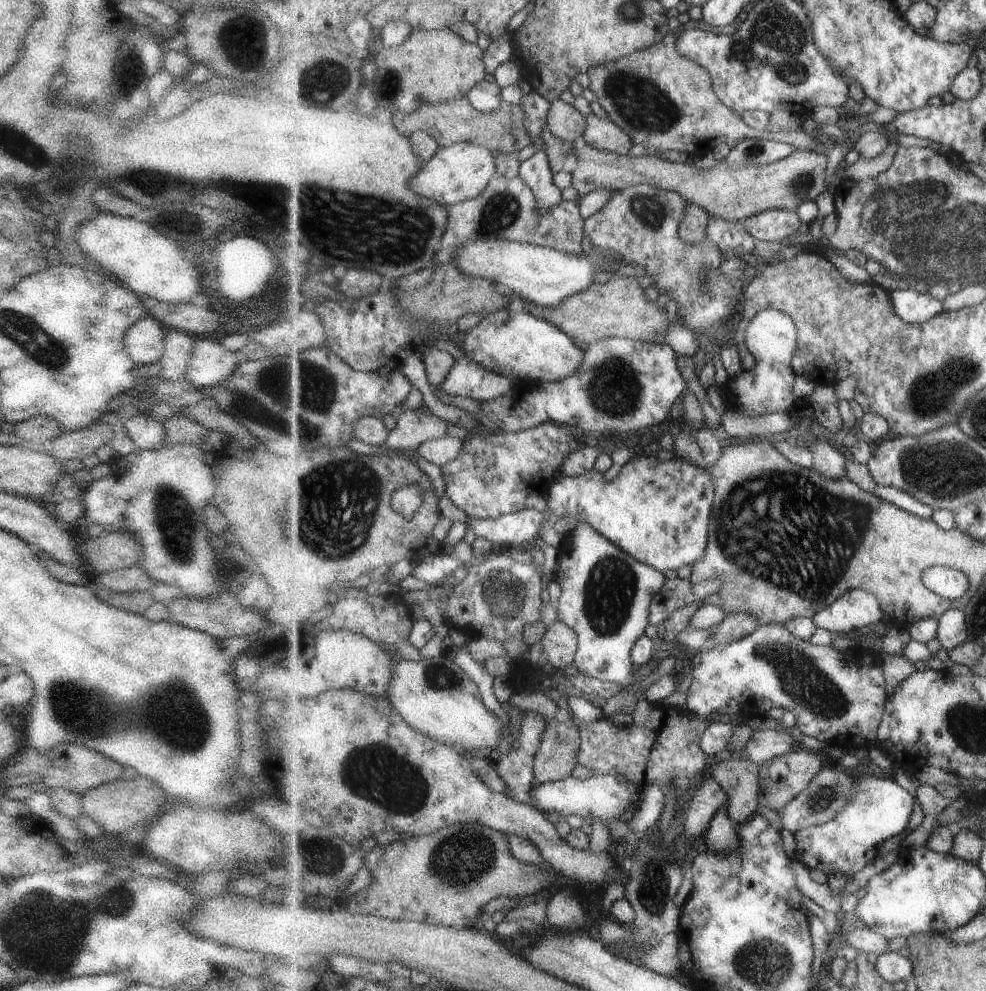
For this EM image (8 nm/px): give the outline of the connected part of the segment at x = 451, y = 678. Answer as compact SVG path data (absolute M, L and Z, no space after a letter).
M443 654L418 661L403 660L397 656L394 661L387 698L403 719L415 726L415 730L423 730L423 734L431 734L431 738L447 745L459 744L466 753L483 746L496 751L506 726L483 704L477 684L463 672L463 668Z

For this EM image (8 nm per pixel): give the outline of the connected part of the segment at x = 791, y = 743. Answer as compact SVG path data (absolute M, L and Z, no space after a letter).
M757 729L753 738L743 748L745 750L743 760L751 760L757 766L766 765L773 758L787 754L797 746L799 746L797 738L789 732Z

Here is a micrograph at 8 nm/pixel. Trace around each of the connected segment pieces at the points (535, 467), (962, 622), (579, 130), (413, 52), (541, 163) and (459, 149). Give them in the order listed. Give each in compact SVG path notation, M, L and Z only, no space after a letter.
M553 422L514 432L473 435L463 441L460 456L441 466L447 482L447 497L473 520L495 520L524 510L525 500L537 485L547 480L547 486L551 488L551 484L564 478L559 470L563 460L581 448L565 426Z
M947 610L942 618L938 619L939 627L937 639L946 652L954 650L968 642L967 616L961 610Z
M557 98L551 101L547 127L556 138L571 144L582 141L587 128L587 117L585 118L575 106Z
M449 27L434 30L415 29L405 44L397 48L383 45L379 52L371 54L370 59L376 64L374 79L370 83L375 104L392 114L411 114L419 110L422 104L439 104L466 96L473 86L485 78L483 54L485 52L477 44L463 40Z
M545 148L521 164L519 177L534 191L541 212L549 212L551 206L561 202L561 190L553 184L553 176Z
M459 142L449 147L440 147L429 162L423 163L421 172L411 181L411 190L449 208L459 202L479 197L497 174L493 151L473 142Z

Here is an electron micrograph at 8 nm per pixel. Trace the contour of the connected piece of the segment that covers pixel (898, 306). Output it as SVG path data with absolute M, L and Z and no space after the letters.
M914 289L895 290L895 313L907 324L924 324L943 312L941 301L933 298L929 293L921 294Z

